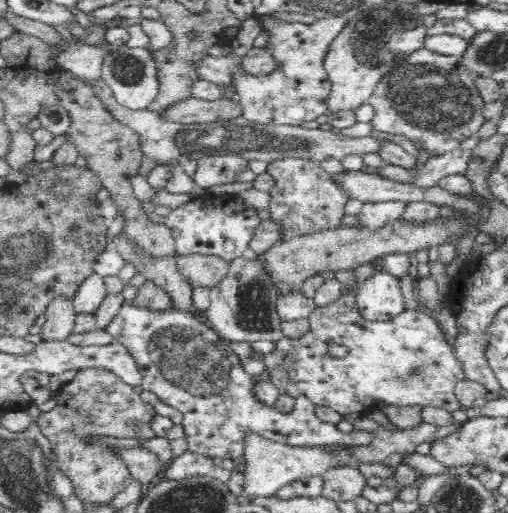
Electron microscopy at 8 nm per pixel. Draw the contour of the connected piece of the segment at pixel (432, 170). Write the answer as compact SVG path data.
M477 135L467 138L450 152L431 156L408 182L418 188L432 188L439 178L447 174L465 174L474 148L480 142Z

